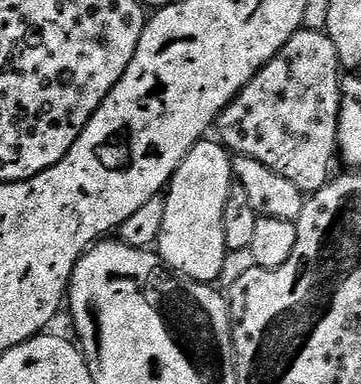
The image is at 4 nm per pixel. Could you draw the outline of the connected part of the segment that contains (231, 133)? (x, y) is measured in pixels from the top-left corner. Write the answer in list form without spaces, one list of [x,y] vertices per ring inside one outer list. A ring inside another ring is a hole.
[[[324,30],[297,31],[279,49],[279,53],[244,89],[235,96],[223,109],[217,119],[215,131],[218,131],[220,142],[233,155],[246,155],[255,161],[263,161],[267,169],[275,169],[279,177],[287,177],[291,185],[300,191],[312,193],[323,189],[330,182],[333,171],[333,159],[338,158],[337,138],[339,137],[339,113],[341,112],[341,81],[343,68],[335,45]]]

